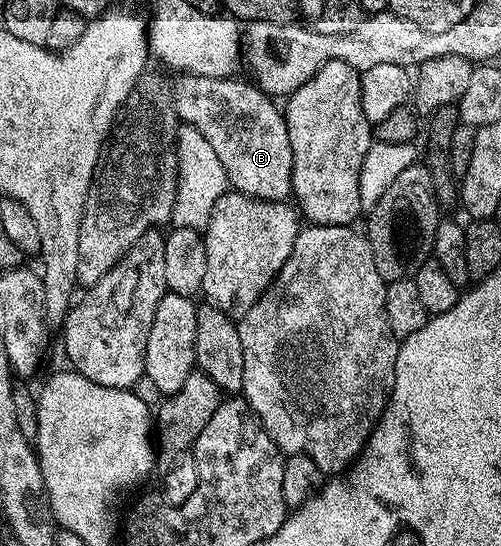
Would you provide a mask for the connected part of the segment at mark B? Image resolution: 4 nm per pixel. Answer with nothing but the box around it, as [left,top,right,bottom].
[172,74,292,202]

